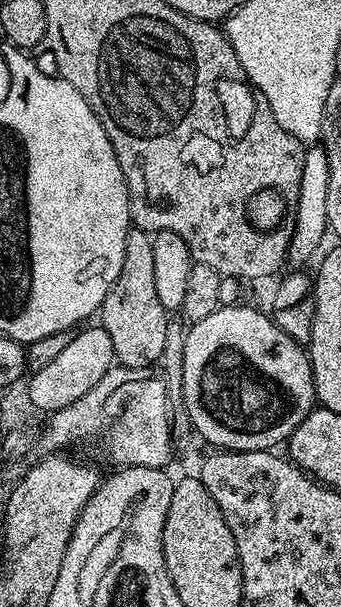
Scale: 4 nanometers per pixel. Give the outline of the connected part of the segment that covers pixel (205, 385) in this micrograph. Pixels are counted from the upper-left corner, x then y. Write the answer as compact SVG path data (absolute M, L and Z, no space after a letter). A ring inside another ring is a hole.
M222 305L217 308L215 313L211 313L211 317L203 317L203 321L198 323L193 323L190 326L186 333L186 348L183 349L183 387L182 395L185 398L185 407L187 413L190 414L190 421L193 423L193 430L199 436L202 435L207 442L210 443L210 448L220 449L223 451L268 451L270 449L276 448L276 443L284 444L288 440L289 436L293 434L293 430L302 423L310 413L315 409L315 404L317 403L317 394L315 393L315 381L313 380L313 366L309 360L309 352L304 346L300 343L296 343L291 337L287 337L287 333L283 333L283 329L279 329L279 325L275 325L275 321L268 314L265 315L261 311L256 311L253 307L241 307L242 305Z

